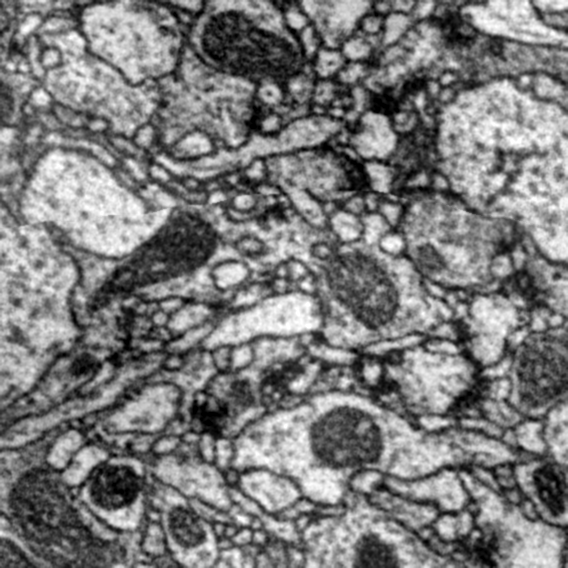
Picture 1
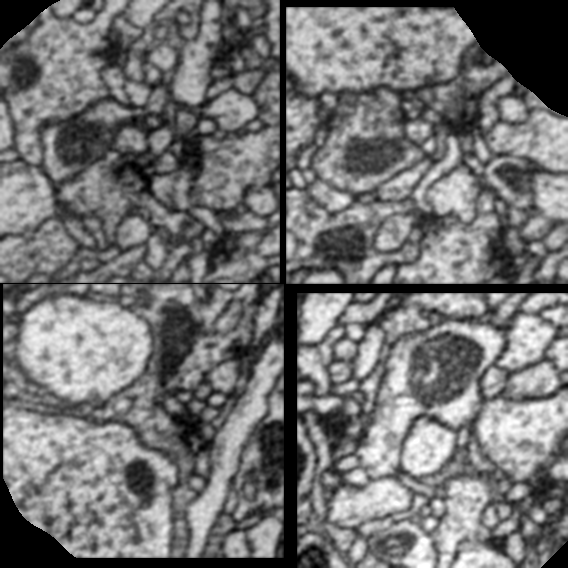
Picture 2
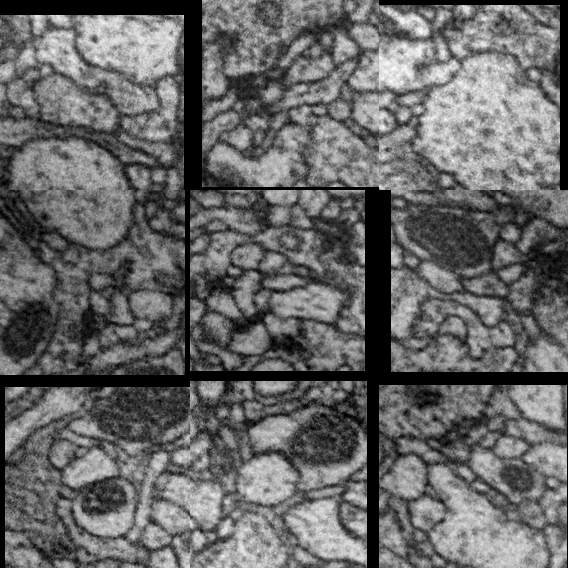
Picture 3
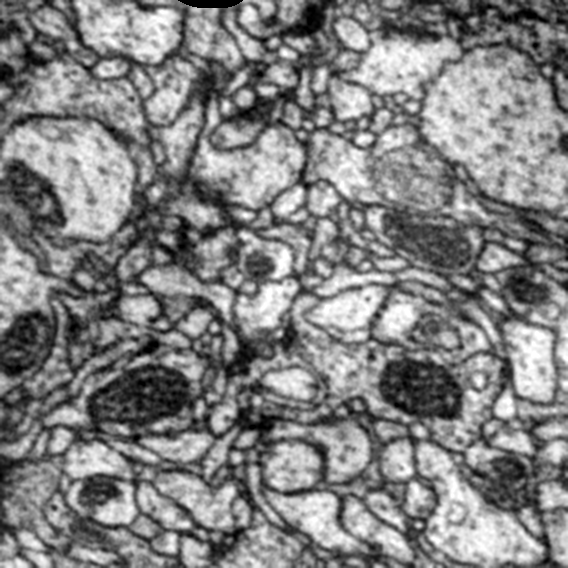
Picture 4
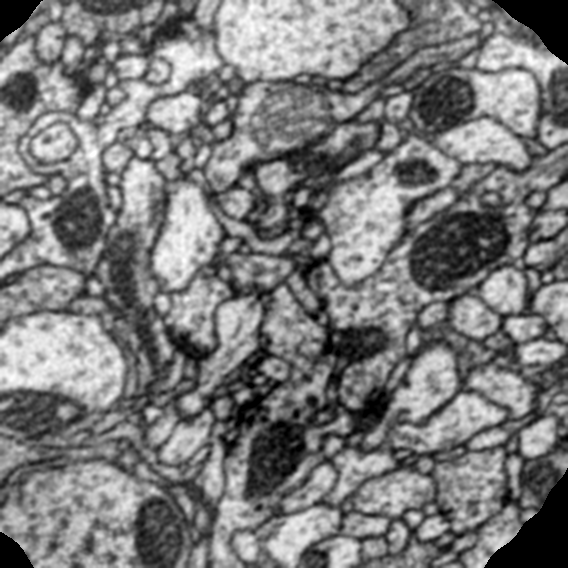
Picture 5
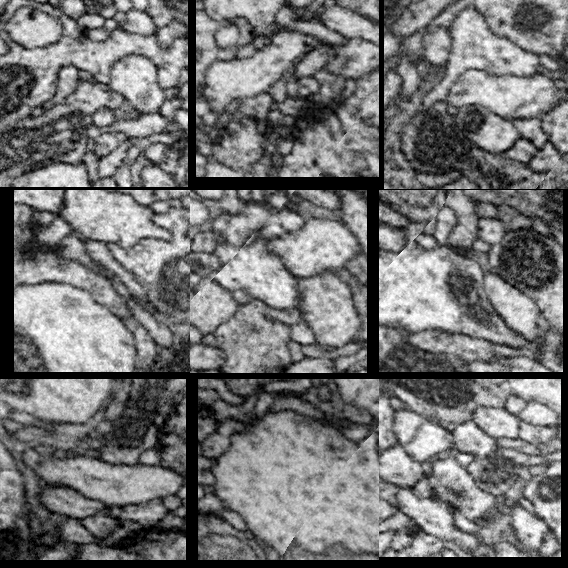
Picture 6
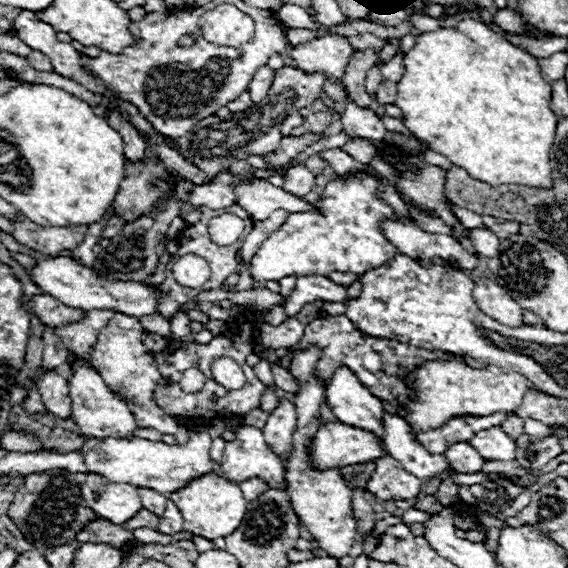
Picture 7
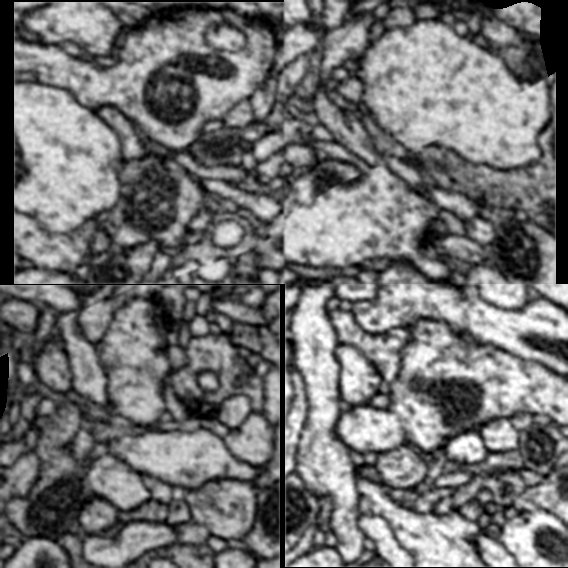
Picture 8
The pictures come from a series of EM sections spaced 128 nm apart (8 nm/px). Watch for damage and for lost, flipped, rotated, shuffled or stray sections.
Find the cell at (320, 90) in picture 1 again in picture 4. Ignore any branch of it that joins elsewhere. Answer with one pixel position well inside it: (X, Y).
(324, 118)

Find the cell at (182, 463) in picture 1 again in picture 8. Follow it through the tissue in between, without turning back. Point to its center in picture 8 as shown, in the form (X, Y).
(230, 507)

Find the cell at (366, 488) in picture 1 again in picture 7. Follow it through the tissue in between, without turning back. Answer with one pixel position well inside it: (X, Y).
(480, 565)

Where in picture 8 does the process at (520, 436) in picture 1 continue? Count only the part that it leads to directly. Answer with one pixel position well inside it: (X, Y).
(498, 436)

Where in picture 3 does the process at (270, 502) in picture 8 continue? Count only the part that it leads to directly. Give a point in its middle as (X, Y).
(254, 552)

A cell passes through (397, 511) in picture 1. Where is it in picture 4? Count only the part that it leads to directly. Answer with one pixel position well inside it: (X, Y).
(356, 519)

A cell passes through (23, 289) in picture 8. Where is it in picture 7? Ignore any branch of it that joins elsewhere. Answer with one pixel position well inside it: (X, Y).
(80, 288)

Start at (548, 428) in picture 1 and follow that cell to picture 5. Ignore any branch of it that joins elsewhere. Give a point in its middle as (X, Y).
(484, 140)

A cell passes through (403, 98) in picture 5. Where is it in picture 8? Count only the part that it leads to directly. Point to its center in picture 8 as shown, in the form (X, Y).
(478, 228)

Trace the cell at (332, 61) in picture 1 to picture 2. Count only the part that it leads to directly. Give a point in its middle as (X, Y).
(156, 105)

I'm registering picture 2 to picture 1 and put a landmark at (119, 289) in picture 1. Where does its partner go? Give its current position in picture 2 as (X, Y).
(163, 402)

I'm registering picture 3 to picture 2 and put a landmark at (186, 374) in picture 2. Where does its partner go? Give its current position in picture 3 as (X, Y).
(138, 281)

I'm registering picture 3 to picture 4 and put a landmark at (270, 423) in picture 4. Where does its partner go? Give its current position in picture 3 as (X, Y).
(258, 425)

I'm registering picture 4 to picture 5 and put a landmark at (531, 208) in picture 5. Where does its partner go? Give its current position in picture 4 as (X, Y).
(504, 419)

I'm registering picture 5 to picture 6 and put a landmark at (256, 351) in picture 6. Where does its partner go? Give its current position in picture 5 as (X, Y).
(473, 480)

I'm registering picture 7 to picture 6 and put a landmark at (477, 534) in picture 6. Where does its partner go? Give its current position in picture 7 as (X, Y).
(478, 554)

